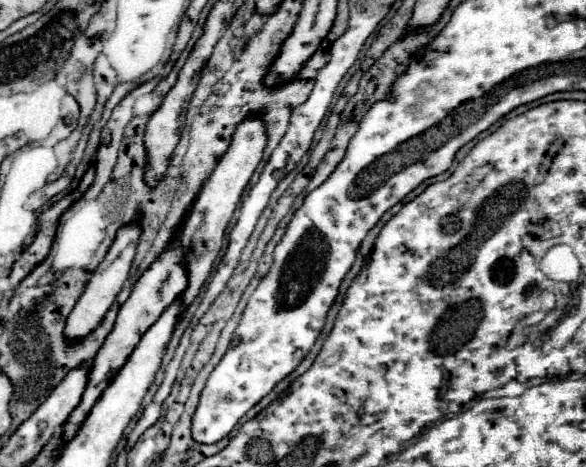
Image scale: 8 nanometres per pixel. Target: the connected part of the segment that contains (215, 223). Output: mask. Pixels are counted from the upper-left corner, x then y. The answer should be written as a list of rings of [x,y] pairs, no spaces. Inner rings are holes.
[[[248,113],[244,117],[244,121],[236,127],[228,151],[220,157],[216,169],[210,173],[208,181],[204,183],[204,187],[200,189],[200,193],[194,201],[194,205],[182,225],[182,231],[180,231],[180,243],[186,249],[186,267],[188,267],[188,279],[190,279],[186,291],[182,293],[184,305],[190,305],[194,301],[202,283],[206,281],[206,277],[212,269],[212,263],[214,263],[216,255],[220,253],[226,225],[232,219],[234,209],[236,209],[236,205],[242,197],[242,191],[246,189],[254,169],[262,161],[262,151],[266,147],[266,141],[268,141],[268,135],[266,135],[266,123],[264,123],[262,115]]]

